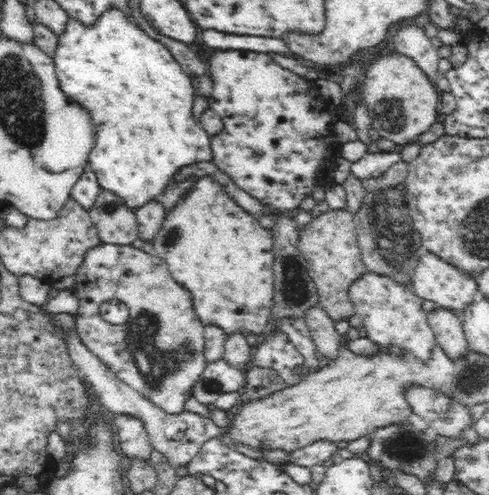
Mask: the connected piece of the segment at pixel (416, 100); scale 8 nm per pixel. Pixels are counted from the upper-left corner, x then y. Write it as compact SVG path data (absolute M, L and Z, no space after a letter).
M399 53L380 56L378 60L370 63L362 77L362 86L363 103L372 117L371 128L375 128L381 138L392 140L398 147L415 142L421 134L430 130L430 126L441 118L438 113L438 102L440 102L441 96L438 95L435 84L430 82L424 71L409 56Z

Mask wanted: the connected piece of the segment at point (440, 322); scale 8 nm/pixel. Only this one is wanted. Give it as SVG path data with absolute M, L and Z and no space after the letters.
M436 309L428 313L430 328L434 331L435 341L442 347L450 360L460 360L468 354L468 341L462 322L455 312Z

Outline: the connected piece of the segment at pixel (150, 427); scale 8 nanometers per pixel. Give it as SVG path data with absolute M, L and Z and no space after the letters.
M50 314L51 320L55 322L55 326L64 333L64 341L68 347L68 355L74 361L74 364L81 372L81 376L90 383L92 390L98 395L100 404L106 410L110 410L114 415L127 414L142 421L143 427L149 436L149 443L153 451L158 451L168 459L168 462L174 467L186 466L201 450L202 444L207 440L214 439L224 429L218 427L216 422L210 418L200 414L182 411L178 414L170 414L162 410L153 401L148 400L140 393L136 392L132 387L123 383L97 356L94 356L84 343L80 340L76 326L76 318L70 314Z

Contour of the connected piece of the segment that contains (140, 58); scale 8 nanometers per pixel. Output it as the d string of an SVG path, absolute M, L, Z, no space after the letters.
M110 8L92 24L84 26L69 18L66 30L58 36L54 52L56 76L66 96L82 104L96 126L96 146L90 152L88 168L96 174L102 190L114 192L128 209L138 209L165 192L182 168L213 160L209 135L192 113L196 90L189 73L172 53L152 40L119 8Z

